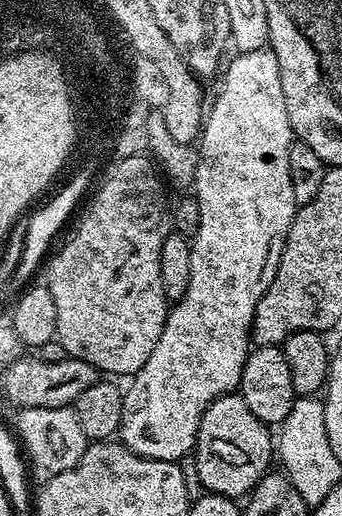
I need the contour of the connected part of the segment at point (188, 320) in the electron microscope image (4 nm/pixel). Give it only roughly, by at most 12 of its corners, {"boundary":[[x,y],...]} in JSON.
{"boundary":[[269,46],[204,116],[188,290],[129,381],[128,450],[181,461],[242,383],[296,205]]}

